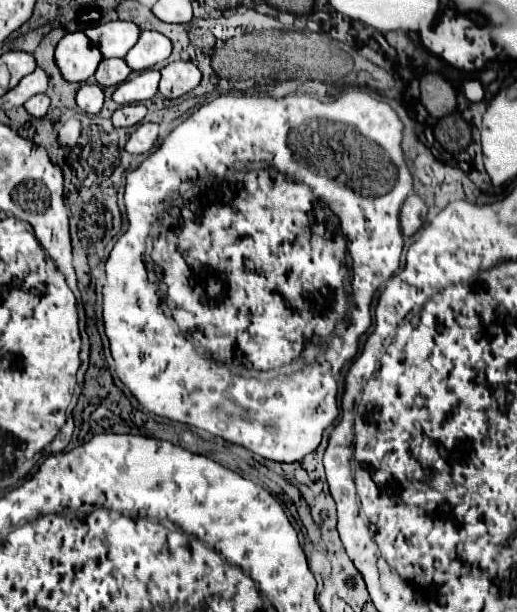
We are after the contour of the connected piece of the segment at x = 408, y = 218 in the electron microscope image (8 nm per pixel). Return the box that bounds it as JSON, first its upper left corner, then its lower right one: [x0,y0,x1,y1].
[399,194,427,236]

